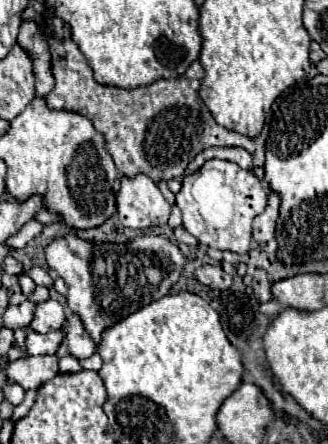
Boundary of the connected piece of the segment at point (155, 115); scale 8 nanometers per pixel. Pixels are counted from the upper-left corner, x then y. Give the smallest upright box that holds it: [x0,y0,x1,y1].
[46,37,254,183]

